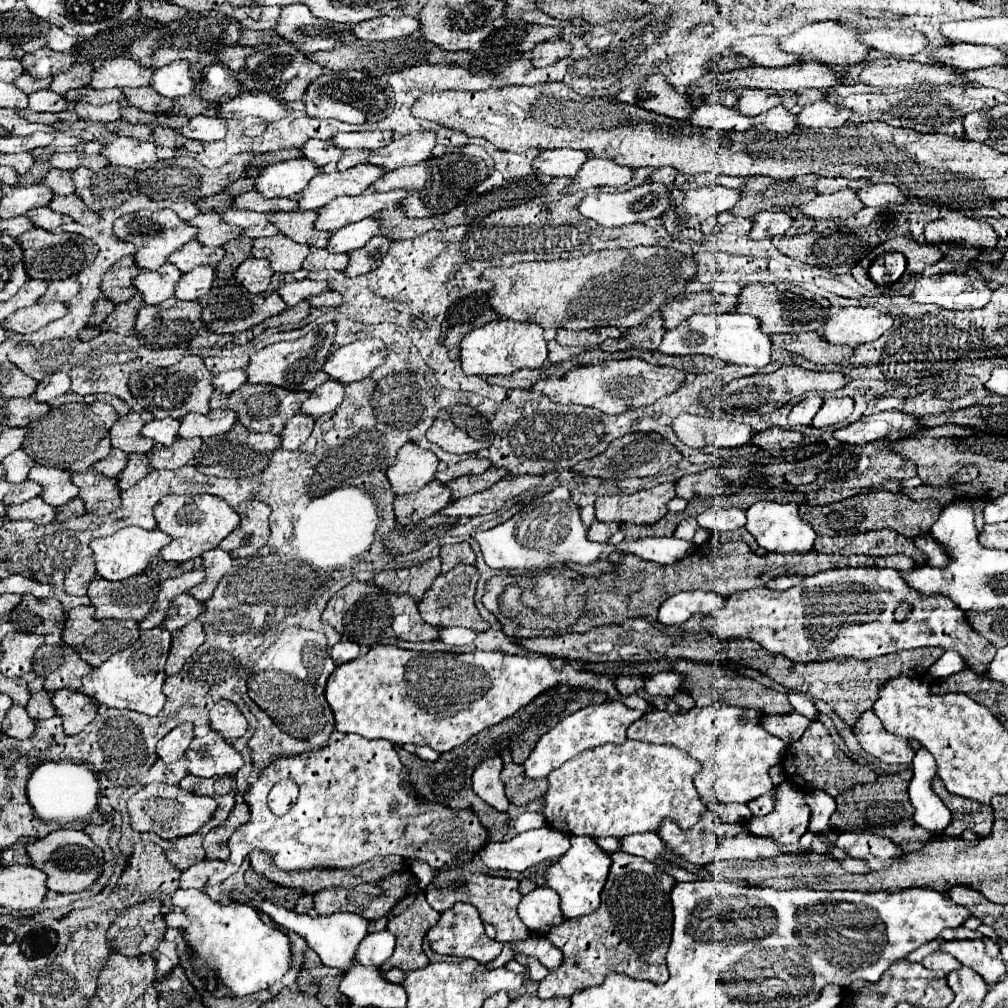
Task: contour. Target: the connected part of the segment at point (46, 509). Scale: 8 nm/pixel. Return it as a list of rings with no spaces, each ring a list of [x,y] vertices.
[[[34,497],[26,503],[8,507],[6,517],[8,519],[30,519],[38,525],[46,525],[46,523],[52,523],[56,519],[56,507],[42,501],[42,497]]]

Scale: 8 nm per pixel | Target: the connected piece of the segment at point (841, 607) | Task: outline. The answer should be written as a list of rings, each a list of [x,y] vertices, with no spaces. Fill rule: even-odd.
[[[844,567],[844,569],[828,569],[818,575],[802,579],[796,587],[790,587],[788,591],[772,591],[768,587],[756,587],[746,591],[736,591],[726,597],[726,603],[720,611],[702,615],[700,627],[704,631],[710,631],[718,639],[752,639],[760,643],[764,649],[772,653],[786,655],[792,661],[842,661],[842,659],[876,659],[894,651],[902,649],[914,649],[924,645],[942,647],[944,651],[956,651],[964,657],[964,663],[978,675],[984,675],[986,665],[992,661],[996,647],[980,637],[972,625],[968,625],[968,619],[962,609],[956,609],[952,601],[944,595],[922,595],[916,589],[912,589],[896,569],[880,569],[880,567]],[[900,601],[908,601],[912,605],[912,613],[906,617],[906,621],[896,623],[892,613]]]

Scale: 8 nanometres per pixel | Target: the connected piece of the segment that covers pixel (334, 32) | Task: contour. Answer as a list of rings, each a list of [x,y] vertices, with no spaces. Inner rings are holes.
[[[288,5],[282,9],[278,19],[278,35],[294,43],[302,53],[316,53],[344,45],[356,37],[348,33],[350,23],[324,21],[322,17],[312,17],[306,5]]]

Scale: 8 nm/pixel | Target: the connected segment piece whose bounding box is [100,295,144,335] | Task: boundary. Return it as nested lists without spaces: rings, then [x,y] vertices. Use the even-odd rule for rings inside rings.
[[[136,295],[126,303],[118,303],[116,309],[108,315],[108,319],[100,325],[102,331],[116,331],[120,335],[132,335],[134,333],[134,323],[136,323],[136,313],[142,307],[142,297]]]

